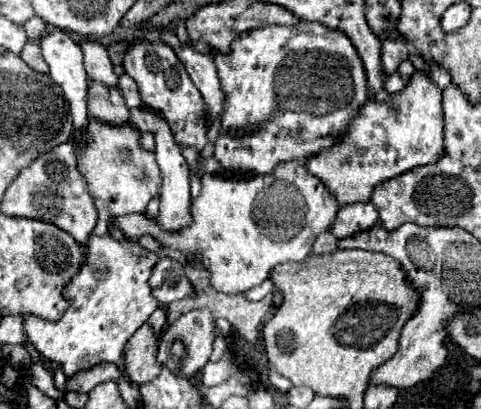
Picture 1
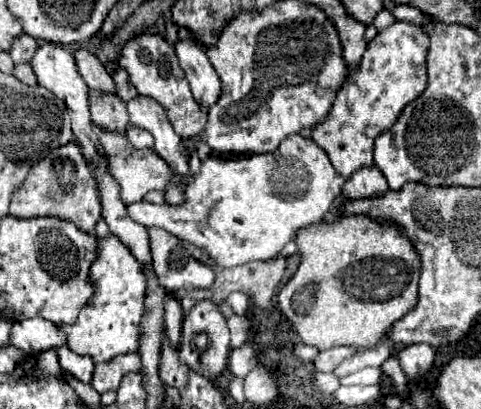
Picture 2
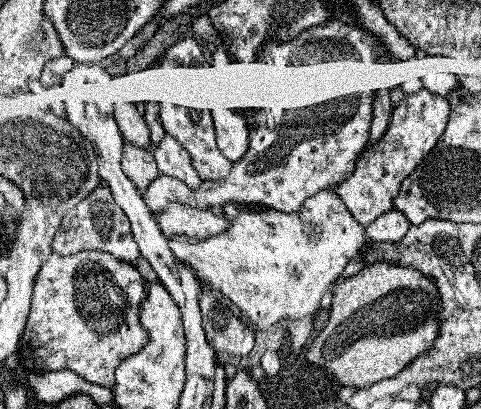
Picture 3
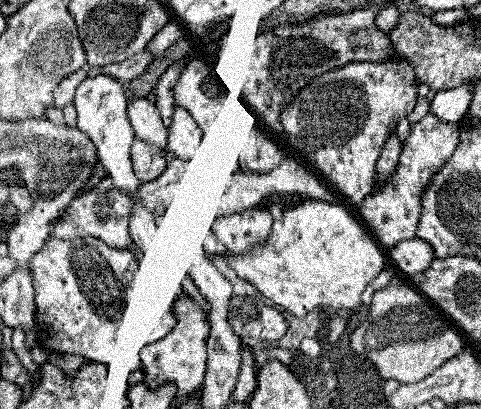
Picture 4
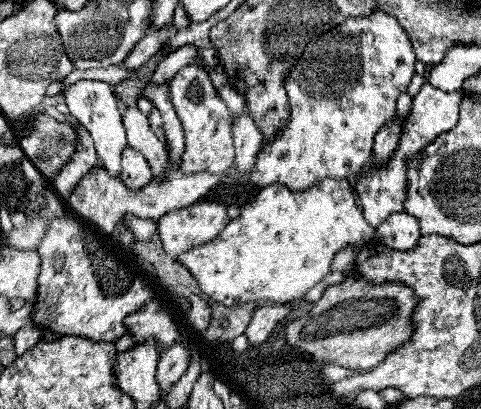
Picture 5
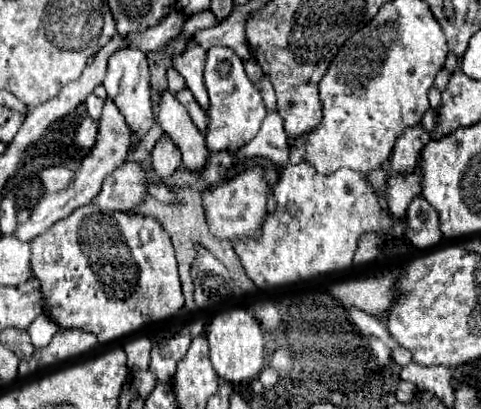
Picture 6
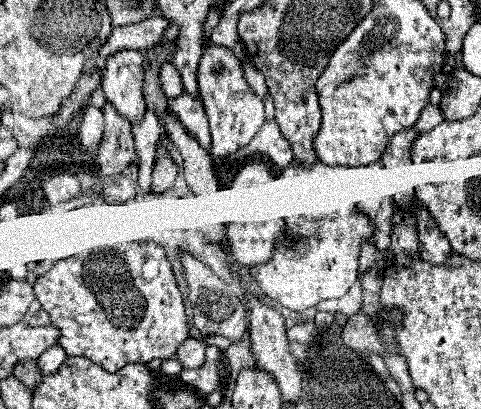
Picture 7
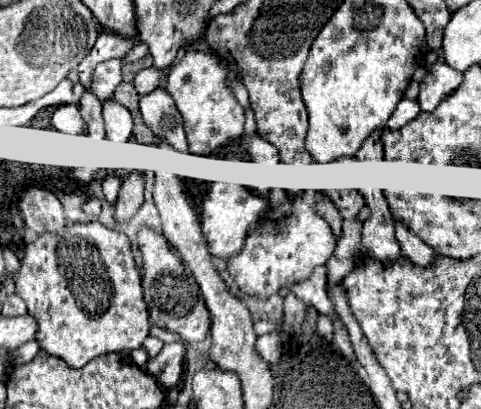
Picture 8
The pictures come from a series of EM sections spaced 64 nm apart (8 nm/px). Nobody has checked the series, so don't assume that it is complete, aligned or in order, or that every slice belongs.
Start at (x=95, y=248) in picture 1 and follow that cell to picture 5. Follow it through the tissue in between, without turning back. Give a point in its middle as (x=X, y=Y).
(x=159, y=321)

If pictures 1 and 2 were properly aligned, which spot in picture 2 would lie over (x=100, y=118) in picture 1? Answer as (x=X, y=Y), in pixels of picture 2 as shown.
(x=97, y=116)

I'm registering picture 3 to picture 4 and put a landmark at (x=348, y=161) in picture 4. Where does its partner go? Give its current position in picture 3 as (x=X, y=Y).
(x=331, y=146)

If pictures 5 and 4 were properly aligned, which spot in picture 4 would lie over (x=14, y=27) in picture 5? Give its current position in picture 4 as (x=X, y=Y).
(x=35, y=10)

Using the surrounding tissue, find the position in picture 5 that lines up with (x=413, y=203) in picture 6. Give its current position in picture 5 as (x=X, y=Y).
(x=391, y=209)

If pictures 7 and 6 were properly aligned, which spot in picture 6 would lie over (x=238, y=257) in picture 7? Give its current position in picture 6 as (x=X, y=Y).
(x=233, y=233)

